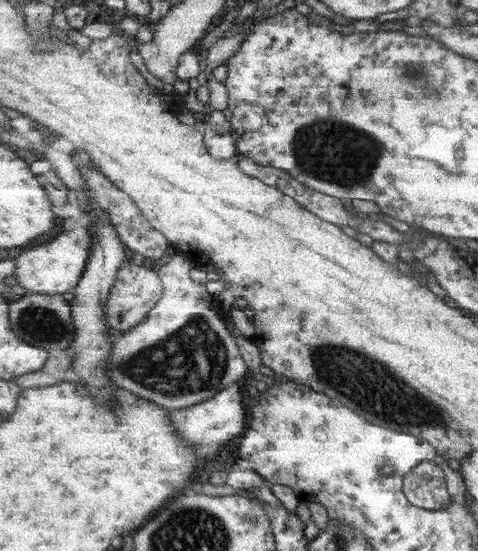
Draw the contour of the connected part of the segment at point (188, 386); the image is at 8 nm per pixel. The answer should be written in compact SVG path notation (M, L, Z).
M177 252L158 269L164 282L162 299L144 323L115 339L115 349L107 361L107 374L119 387L170 410L202 403L233 383L240 383L240 379L248 381L248 372L254 371L248 367L248 363L244 363L244 351L240 351L240 343L236 343L232 327L228 327L227 311L222 309L220 294L212 294L208 292L206 284L192 281L190 269L194 266L192 258Z

